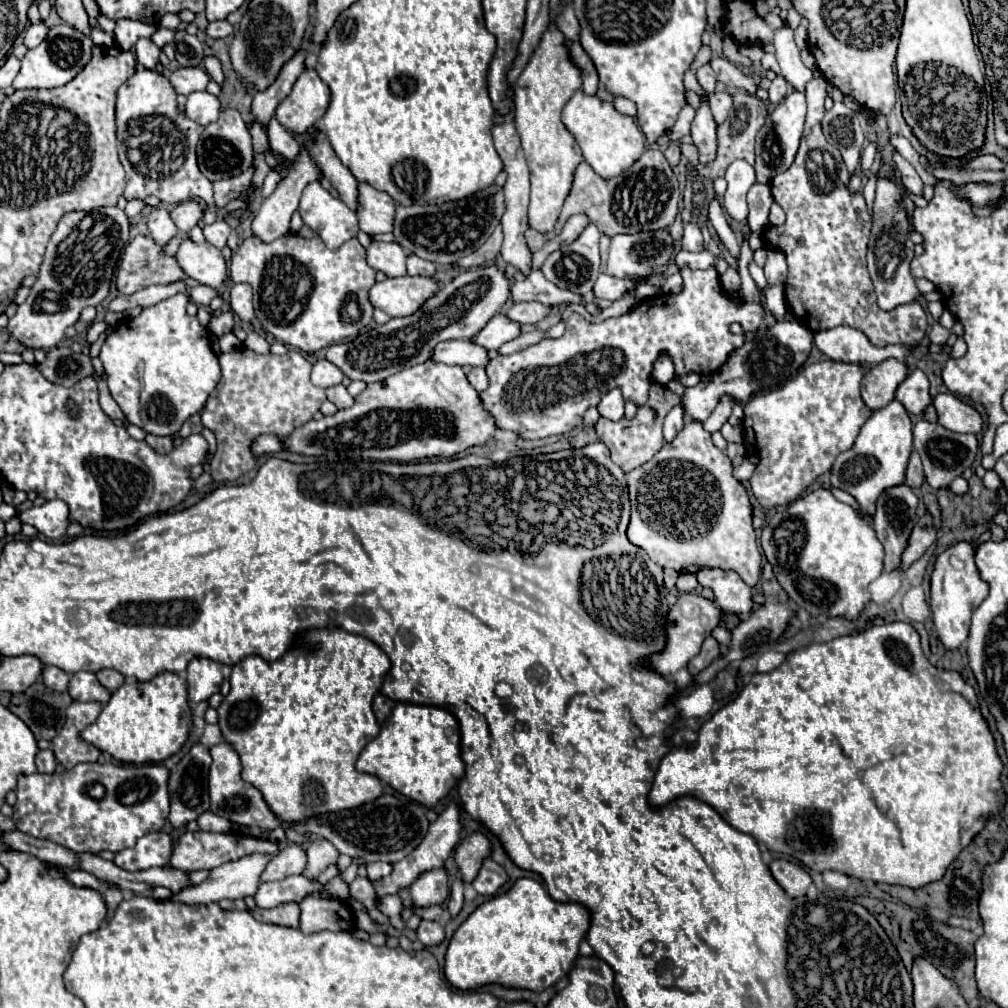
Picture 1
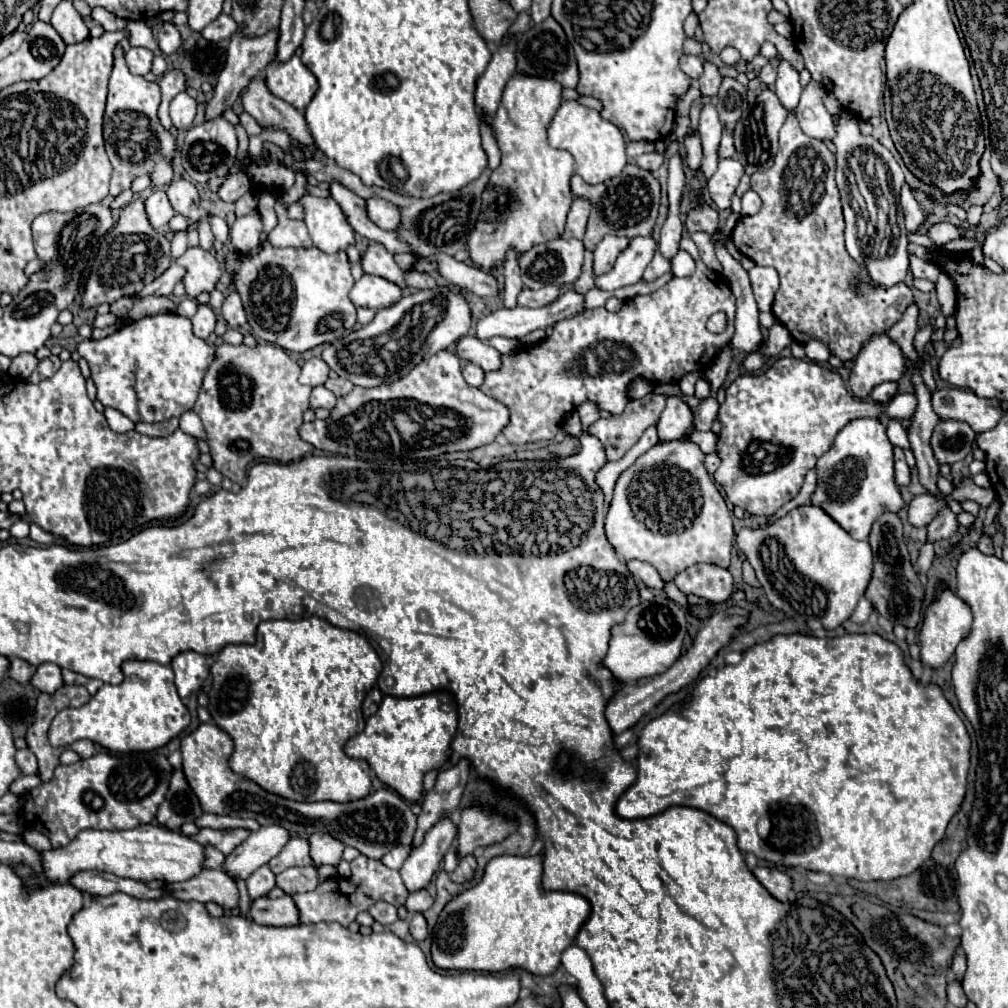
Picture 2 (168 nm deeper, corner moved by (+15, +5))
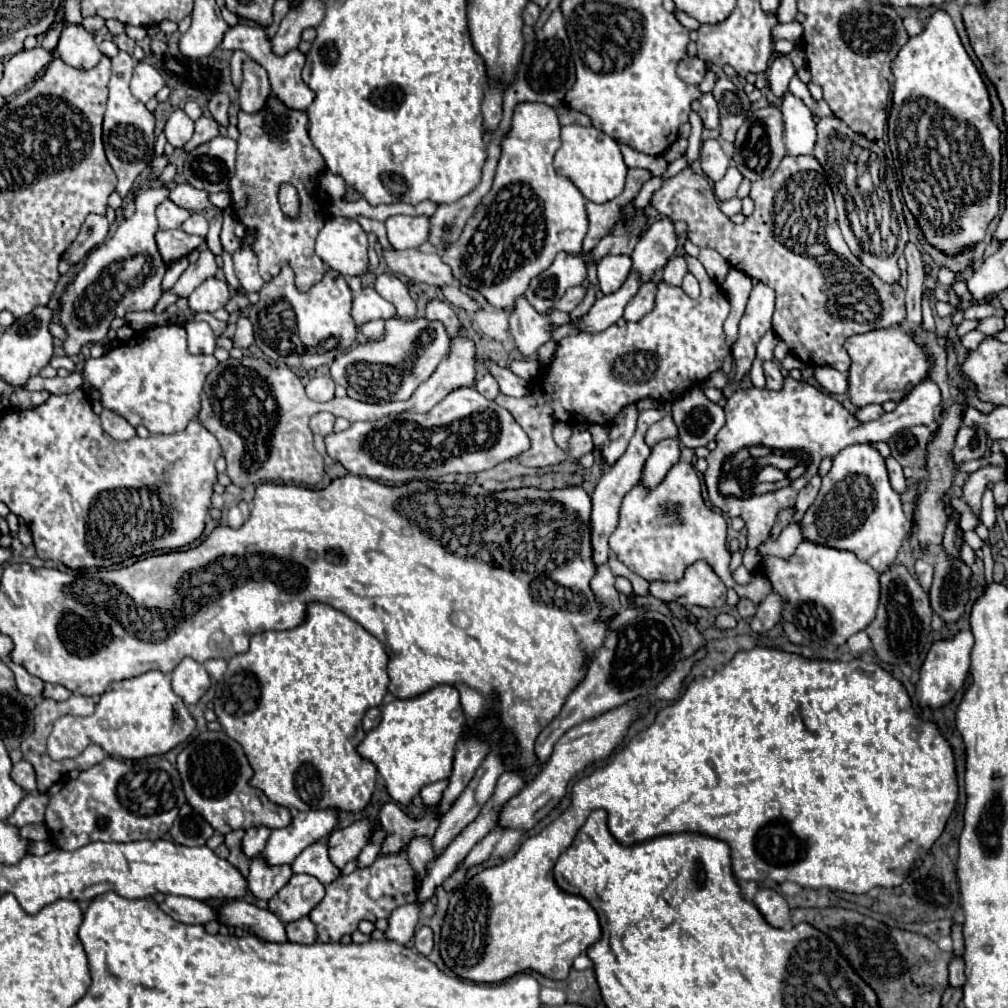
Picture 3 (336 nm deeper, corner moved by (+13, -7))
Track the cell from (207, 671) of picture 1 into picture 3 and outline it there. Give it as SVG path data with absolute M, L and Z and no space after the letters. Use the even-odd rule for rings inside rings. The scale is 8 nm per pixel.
M183 658L171 672L173 692L185 700L185 704L197 704L199 698L209 690L211 680L203 664L193 658Z

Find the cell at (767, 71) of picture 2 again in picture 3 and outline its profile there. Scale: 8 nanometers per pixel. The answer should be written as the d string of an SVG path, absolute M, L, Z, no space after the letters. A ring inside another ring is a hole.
M781 54L777 56L771 66L769 66L769 72L767 72L767 78L769 78L769 88L775 96L783 96L789 88L789 82L791 78L795 76L795 68L793 68L793 62L789 56Z

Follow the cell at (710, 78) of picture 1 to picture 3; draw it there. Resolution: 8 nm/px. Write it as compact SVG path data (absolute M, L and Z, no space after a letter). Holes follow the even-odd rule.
M685 56L679 66L677 66L677 76L687 82L687 84L701 84L703 76L705 76L705 70L707 70L707 64L701 60L701 58L689 58Z

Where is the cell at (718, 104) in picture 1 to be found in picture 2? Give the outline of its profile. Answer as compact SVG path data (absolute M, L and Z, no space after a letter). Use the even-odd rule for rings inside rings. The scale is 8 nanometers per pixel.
M711 102L703 104L701 118L699 118L699 136L703 142L703 162L701 162L701 172L705 178L711 178L713 172L717 170L717 144L721 140L721 122L717 118L717 110Z

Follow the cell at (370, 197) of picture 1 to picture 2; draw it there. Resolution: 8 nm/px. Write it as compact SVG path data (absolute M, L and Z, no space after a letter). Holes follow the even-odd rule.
M367 198L365 200L365 208L367 208L367 216L383 230L393 230L397 228L397 220L399 220L399 208L383 198Z

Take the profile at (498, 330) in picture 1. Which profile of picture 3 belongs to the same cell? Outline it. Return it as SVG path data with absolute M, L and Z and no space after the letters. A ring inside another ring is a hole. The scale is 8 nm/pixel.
M631 272L629 278L625 280L625 284L617 292L597 300L595 306L591 308L591 312L587 316L583 316L583 320L577 322L575 326L579 326L583 332L601 332L603 328L609 328L623 316L625 304L639 292L641 284L643 282L641 282L639 272Z

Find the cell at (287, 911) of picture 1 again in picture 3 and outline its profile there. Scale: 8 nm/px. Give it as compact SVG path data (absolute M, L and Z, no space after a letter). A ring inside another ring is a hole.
M305 916L303 920L295 920L287 924L287 940L297 944L313 944L317 942L317 930L315 924Z

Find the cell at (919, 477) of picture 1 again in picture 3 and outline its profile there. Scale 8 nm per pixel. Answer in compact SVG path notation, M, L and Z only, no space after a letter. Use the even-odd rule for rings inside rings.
M885 458L885 466L887 466L887 472L889 472L889 480L891 480L891 486L895 492L903 492L905 490L905 476L903 476L903 468L901 464L895 460L895 458Z

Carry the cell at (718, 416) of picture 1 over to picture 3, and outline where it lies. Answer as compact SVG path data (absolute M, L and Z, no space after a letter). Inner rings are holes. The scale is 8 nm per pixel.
M731 268L725 282L721 284L727 300L731 302L731 314L725 322L725 336L727 336L727 344L731 346L735 342L735 336L737 336L737 324L745 312L745 304L749 300L749 294L751 294L751 278L741 272L741 270L735 270Z

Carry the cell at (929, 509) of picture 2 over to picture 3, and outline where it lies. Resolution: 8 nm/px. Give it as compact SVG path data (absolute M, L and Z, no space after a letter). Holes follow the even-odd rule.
M983 466L983 468L979 468L977 472L973 472L967 478L967 482L963 486L963 498L971 504L975 514L981 512L981 496L985 492L987 484L989 482L995 484L995 482L999 482L1003 478L1005 478L1005 470L1001 466Z

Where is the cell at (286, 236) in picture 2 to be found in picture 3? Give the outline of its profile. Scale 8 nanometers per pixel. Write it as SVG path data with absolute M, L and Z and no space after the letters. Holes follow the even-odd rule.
M271 94L265 106L255 112L239 112L239 150L237 172L227 184L227 192L233 200L237 220L245 226L245 236L253 236L255 242L247 244L257 260L259 274L265 282L275 278L283 266L291 266L295 272L295 286L299 292L307 292L313 284L323 280L327 266L315 254L313 244L319 230L325 224L323 202L317 196L317 176L325 170L325 160L311 144L307 134L307 114L303 110L287 108L275 94ZM281 184L293 184L301 196L299 220L287 220L279 208L277 192Z

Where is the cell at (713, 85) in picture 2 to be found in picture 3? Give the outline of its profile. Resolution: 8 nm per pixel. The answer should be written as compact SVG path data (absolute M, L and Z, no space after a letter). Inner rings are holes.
M701 94L701 110L699 110L699 116L703 120L703 126L707 130L713 130L719 126L719 112L717 112L717 104L715 104L715 98L711 94Z

